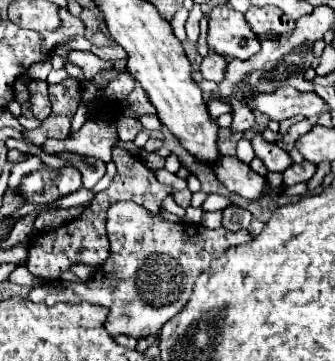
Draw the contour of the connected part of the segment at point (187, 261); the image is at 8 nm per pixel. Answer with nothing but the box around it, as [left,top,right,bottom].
[28,202,252,340]

